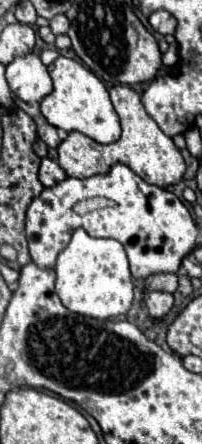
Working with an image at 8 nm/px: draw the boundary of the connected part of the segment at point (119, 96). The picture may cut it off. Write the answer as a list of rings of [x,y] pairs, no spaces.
[[[118,84],[110,88],[110,100],[114,104],[114,110],[118,110],[122,136],[112,144],[96,144],[92,138],[86,138],[80,132],[70,132],[68,138],[58,146],[58,162],[64,168],[64,172],[72,178],[90,178],[96,174],[108,174],[114,164],[124,164],[132,168],[148,184],[160,188],[178,184],[186,172],[184,158],[172,142],[172,138],[166,136],[160,130],[160,126],[148,116],[140,102],[140,94],[128,88],[126,84]]]

